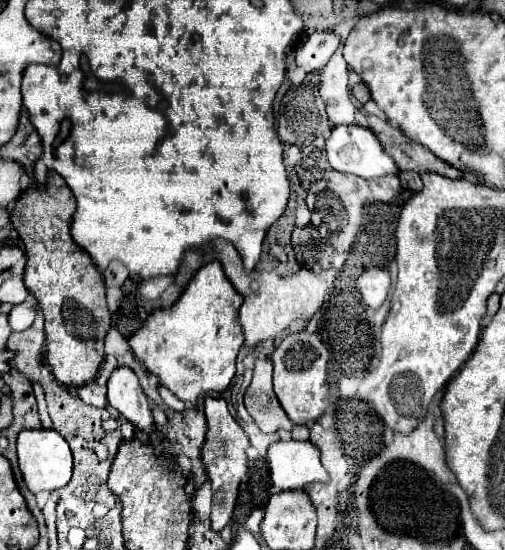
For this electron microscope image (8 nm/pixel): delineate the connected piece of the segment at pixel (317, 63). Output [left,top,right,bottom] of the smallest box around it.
[295,32,339,72]

